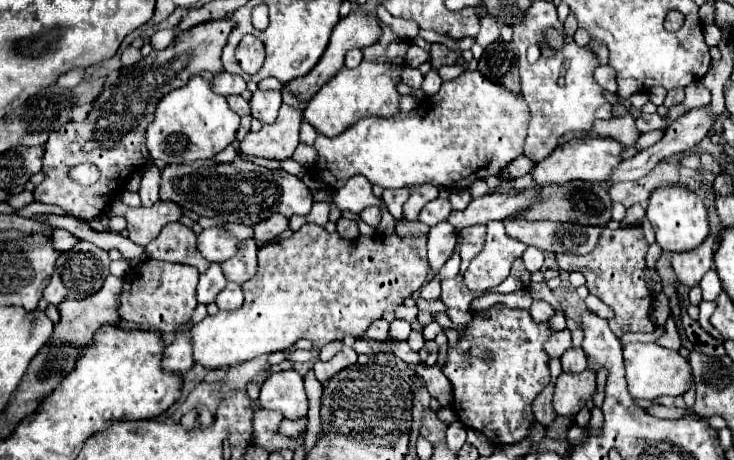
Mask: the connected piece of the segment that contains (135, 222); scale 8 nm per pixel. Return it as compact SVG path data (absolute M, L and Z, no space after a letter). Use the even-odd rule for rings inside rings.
M158 200L154 206L140 206L140 208L123 206L119 204L120 210L115 210L116 203L111 204L108 208L108 215L110 217L120 216L126 218L128 222L128 238L134 242L134 244L140 244L140 246L146 246L150 240L154 240L162 226L166 226L168 222L176 222L180 220L182 216L182 208L174 202L164 202L164 200Z

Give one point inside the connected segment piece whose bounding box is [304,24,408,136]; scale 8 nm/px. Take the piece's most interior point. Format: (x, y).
(370, 90)

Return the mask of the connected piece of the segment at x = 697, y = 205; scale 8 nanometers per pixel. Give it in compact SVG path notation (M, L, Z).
M662 186L654 190L650 204L646 208L646 218L650 220L656 242L664 252L688 252L698 248L708 238L708 214L704 202L686 186Z

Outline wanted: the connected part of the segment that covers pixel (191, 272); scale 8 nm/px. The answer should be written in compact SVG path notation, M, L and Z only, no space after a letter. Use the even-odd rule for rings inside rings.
M148 258L136 268L130 268L124 276L124 290L120 294L120 318L136 322L146 330L156 330L158 334L172 334L178 328L190 324L192 312L196 308L196 286L198 270L194 266L160 262Z

